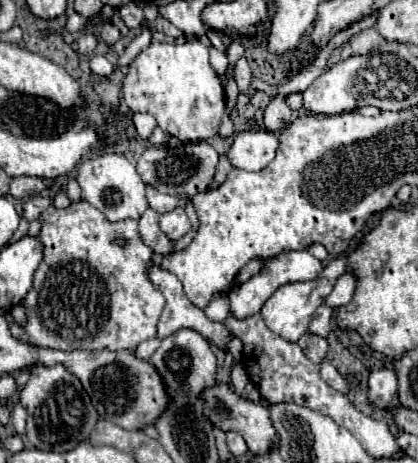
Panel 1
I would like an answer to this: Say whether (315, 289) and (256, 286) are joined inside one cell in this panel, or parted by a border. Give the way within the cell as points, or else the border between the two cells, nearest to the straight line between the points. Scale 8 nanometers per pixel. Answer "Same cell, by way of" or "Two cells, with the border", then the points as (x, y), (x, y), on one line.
Two cells, with the border (260, 313), (266, 300), (280, 286), (291, 284), (292, 282), (315, 280), (325, 267)

